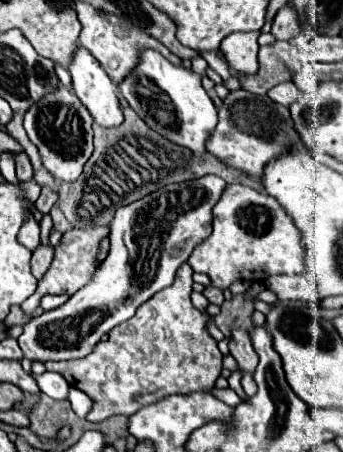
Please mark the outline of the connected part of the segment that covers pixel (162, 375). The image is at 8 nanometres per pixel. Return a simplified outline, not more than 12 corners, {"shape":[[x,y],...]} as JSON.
{"shape":[[193,268],[89,356],[45,364],[93,398],[87,420],[207,392],[223,354]]}

